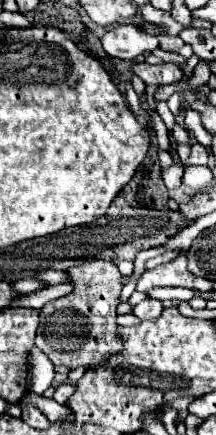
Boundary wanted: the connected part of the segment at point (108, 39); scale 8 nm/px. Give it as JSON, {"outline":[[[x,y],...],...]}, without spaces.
{"outline":[[[134,24],[114,26],[100,38],[100,42],[110,58],[120,58],[120,60],[132,60],[138,54],[154,52],[158,48],[156,38],[138,30]]]}

